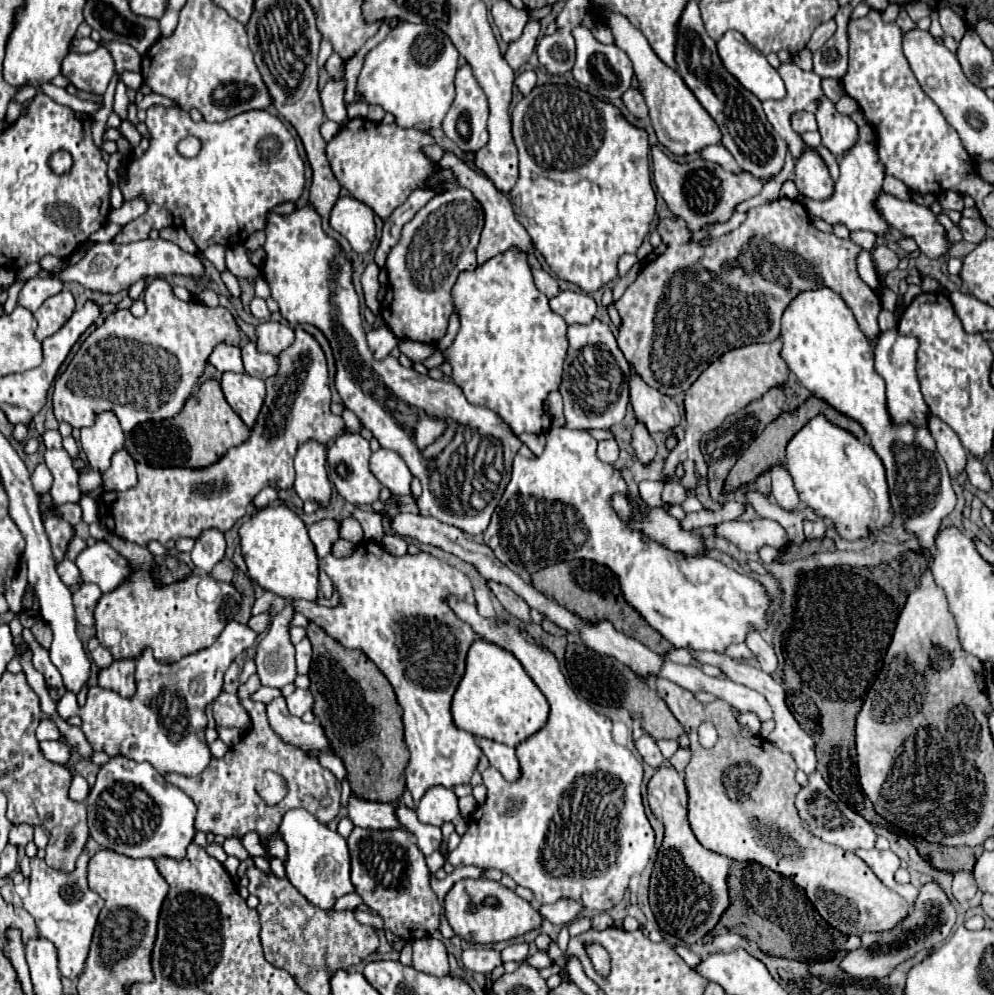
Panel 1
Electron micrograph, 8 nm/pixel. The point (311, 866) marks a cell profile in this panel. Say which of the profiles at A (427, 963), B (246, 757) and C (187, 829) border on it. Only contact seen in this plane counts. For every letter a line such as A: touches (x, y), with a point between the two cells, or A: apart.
A: apart
B: touches (305, 810)
C: apart

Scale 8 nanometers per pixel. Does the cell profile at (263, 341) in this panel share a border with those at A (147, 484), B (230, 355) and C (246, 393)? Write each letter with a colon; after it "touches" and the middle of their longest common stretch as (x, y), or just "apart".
A: touches (291, 343)
B: apart
C: apart

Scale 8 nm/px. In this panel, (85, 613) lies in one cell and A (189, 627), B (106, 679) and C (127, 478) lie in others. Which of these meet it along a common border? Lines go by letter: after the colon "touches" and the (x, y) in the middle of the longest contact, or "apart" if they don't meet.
A: touches (94, 609)
B: apart
C: apart

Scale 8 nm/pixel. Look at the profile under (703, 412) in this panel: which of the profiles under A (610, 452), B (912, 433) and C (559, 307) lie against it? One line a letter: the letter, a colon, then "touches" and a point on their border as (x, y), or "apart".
A: apart
B: touches (781, 355)
C: apart

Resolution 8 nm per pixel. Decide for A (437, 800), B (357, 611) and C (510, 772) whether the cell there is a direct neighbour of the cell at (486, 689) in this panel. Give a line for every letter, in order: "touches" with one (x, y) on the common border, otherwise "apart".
A: apart
B: touches (455, 691)
C: touches (496, 741)

